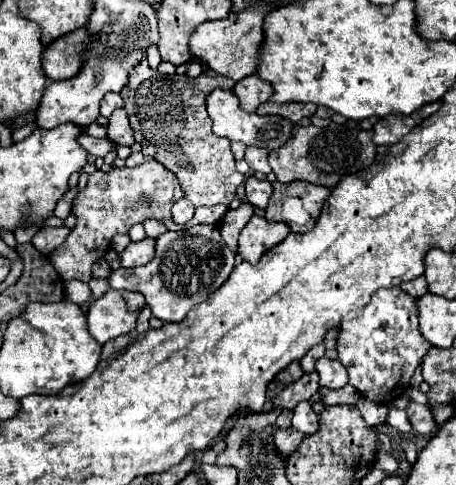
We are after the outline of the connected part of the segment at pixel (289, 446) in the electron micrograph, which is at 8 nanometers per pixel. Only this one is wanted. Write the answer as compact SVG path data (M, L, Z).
M279 429L275 433L275 447L279 451L279 455L283 455L285 459L291 457L291 453L299 447L299 443L303 441L303 433L295 431L295 429Z

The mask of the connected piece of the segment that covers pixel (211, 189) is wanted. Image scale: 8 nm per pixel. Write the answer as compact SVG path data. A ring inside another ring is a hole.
M141 61L133 73L129 75L129 83L127 89L121 91L123 101L125 101L125 109L129 113L129 121L135 133L135 141L141 143L143 147L143 155L149 159L155 159L159 163L163 163L169 171L173 171L179 177L179 183L185 191L185 197L177 203L177 209L181 213L181 209L187 207L213 207L213 205L229 205L235 197L235 189L237 185L241 185L245 181L245 175L235 171L235 159L233 159L233 151L229 145L229 139L217 137L211 131L211 119L207 115L207 95L217 87L217 89L233 89L235 81L227 79L225 75L219 75L215 71L209 71L209 67L203 67L201 75L197 77L189 77L189 75L161 75L157 71L153 71L147 61Z

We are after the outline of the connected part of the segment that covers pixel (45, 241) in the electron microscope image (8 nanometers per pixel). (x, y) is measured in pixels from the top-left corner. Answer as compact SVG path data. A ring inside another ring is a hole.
M41 227L39 233L33 237L33 245L43 253L49 255L55 251L67 237L69 229L67 227Z

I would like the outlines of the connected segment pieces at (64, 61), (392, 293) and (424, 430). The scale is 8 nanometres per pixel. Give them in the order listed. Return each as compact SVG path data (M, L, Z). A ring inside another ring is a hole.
M87 31L67 33L43 49L43 69L49 81L61 81L77 75L81 69L81 51L87 47Z
M397 287L379 289L361 311L349 311L339 325L337 351L339 361L349 373L349 383L375 403L391 401L397 393L403 395L411 375L429 349L431 343L419 335L419 311L415 299Z
M409 401L409 405L407 405L405 411L407 411L407 417L409 417L415 433L427 435L427 433L431 433L435 429L435 421L433 421L431 409L427 405L419 405L419 403Z

